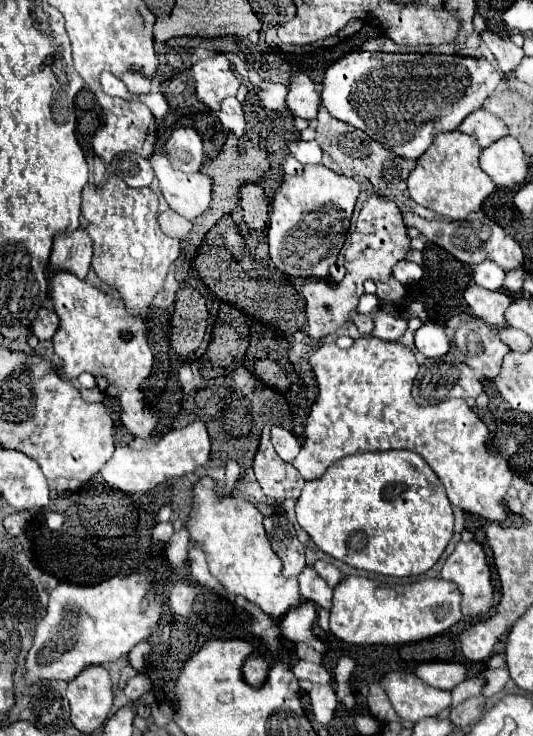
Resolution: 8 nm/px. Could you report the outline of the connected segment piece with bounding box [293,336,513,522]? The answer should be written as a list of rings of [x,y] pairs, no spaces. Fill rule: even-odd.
[[[363,336],[357,338],[348,349],[337,348],[333,342],[323,344],[313,352],[309,362],[319,384],[319,396],[305,423],[305,444],[293,460],[293,466],[305,480],[321,478],[333,462],[349,454],[403,448],[417,452],[431,466],[431,470],[445,486],[451,504],[459,506],[465,512],[487,518],[489,522],[503,522],[507,518],[503,500],[513,476],[509,462],[501,454],[491,454],[489,428],[473,412],[473,408],[467,406],[465,400],[446,400],[434,405],[419,406],[411,398],[411,382],[419,370],[411,348],[401,342],[385,342],[375,336]]]

